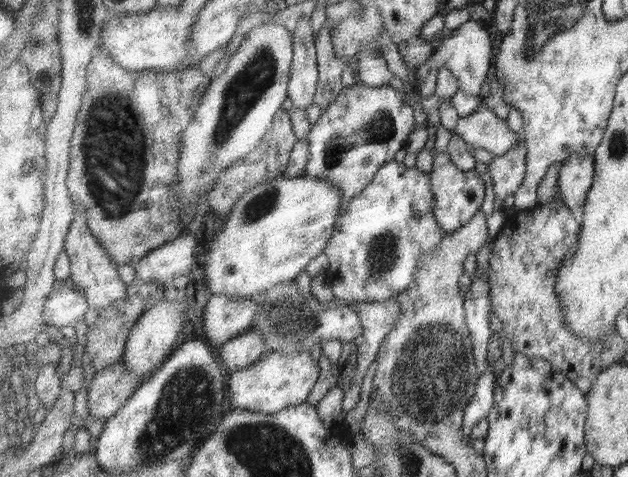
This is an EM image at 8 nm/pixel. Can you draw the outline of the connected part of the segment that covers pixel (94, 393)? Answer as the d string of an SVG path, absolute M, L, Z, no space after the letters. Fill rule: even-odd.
M119 361L94 373L87 389L87 411L90 417L107 420L133 397L142 385L141 377L129 371L125 361Z

